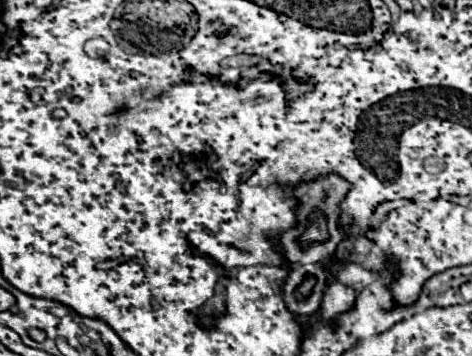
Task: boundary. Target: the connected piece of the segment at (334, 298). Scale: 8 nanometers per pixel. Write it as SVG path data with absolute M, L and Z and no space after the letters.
M330 285L328 293L322 299L322 317L324 319L334 319L338 313L350 309L354 305L356 293L344 285Z

